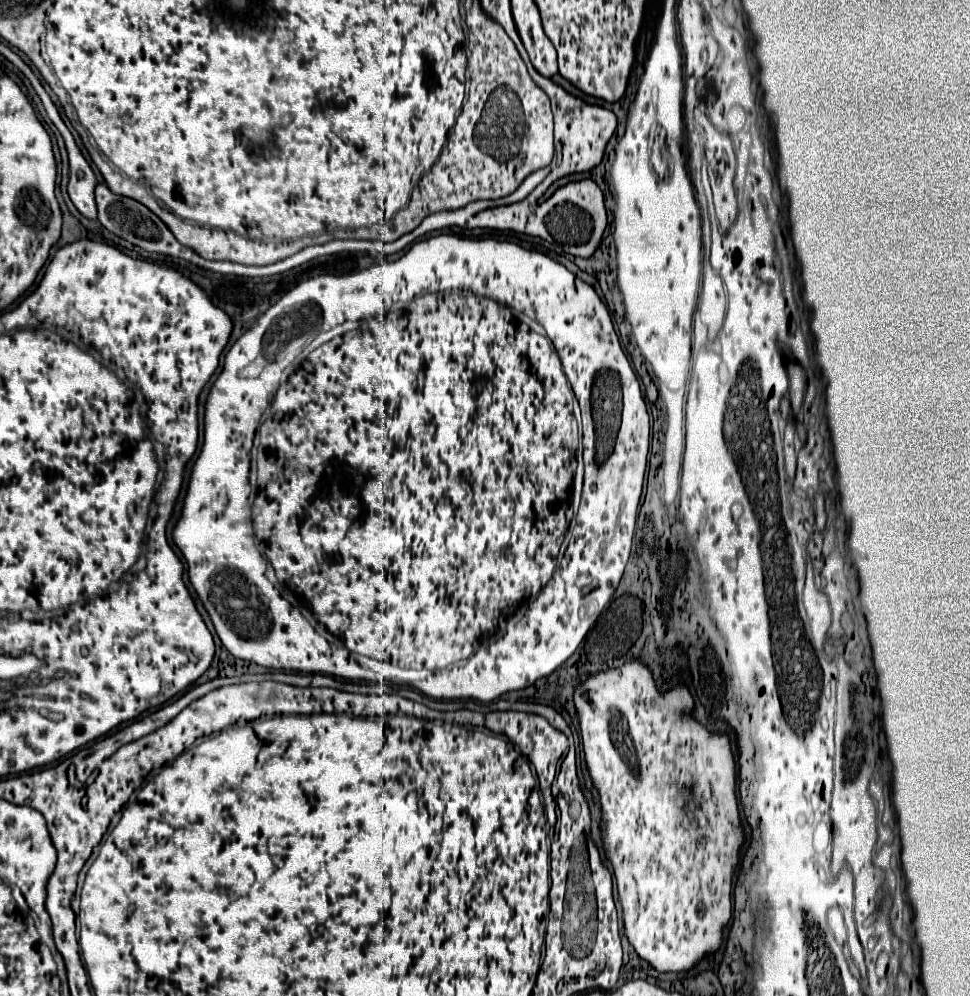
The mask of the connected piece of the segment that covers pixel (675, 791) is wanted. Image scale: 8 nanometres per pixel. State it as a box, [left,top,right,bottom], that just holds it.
[574,660,742,972]

